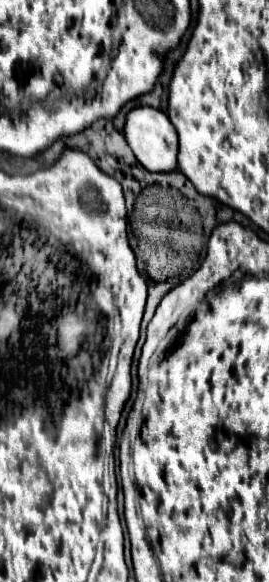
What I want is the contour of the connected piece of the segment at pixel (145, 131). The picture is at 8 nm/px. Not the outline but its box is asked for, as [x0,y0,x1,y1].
[125,107,179,173]

